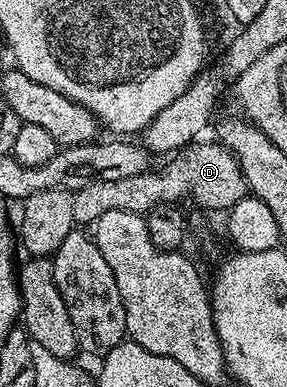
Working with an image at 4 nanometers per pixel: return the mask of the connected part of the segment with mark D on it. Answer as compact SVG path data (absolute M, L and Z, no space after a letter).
M217 140L211 142L196 141L178 151L163 167L152 168L146 174L125 176L125 180L97 180L87 182L85 188L74 191L73 216L76 223L93 224L105 212L133 212L146 215L157 204L174 202L183 204L186 198L192 198L195 206L202 211L220 210L226 212L237 200L248 197L247 181L243 178L237 160Z

